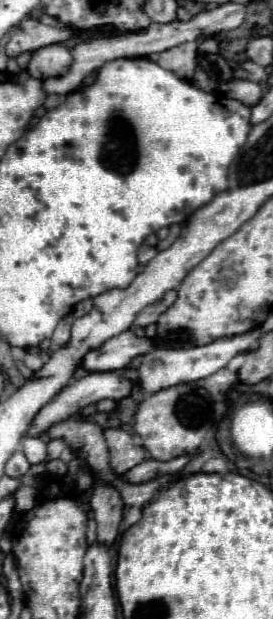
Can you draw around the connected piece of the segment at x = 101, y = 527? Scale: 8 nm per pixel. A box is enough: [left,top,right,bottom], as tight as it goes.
[91,482,123,546]

